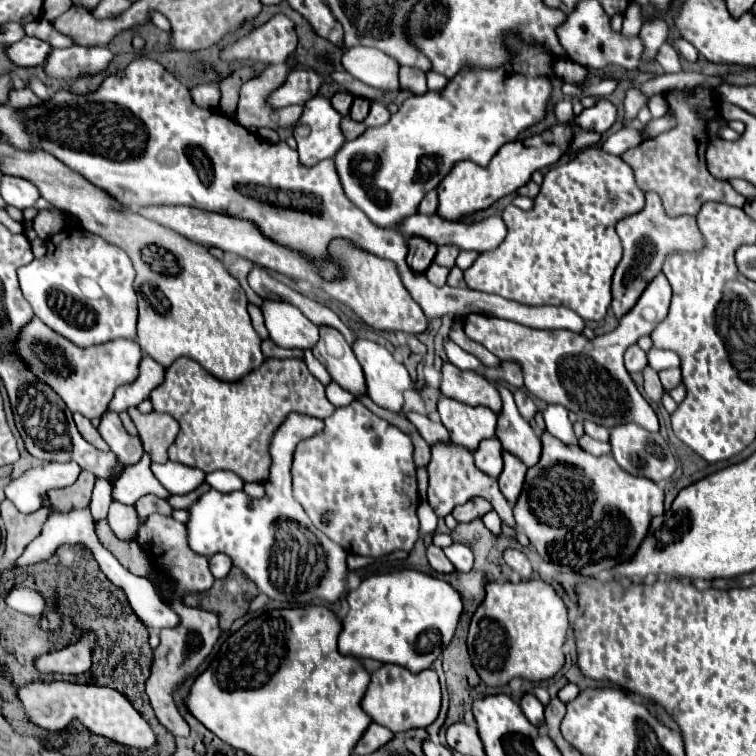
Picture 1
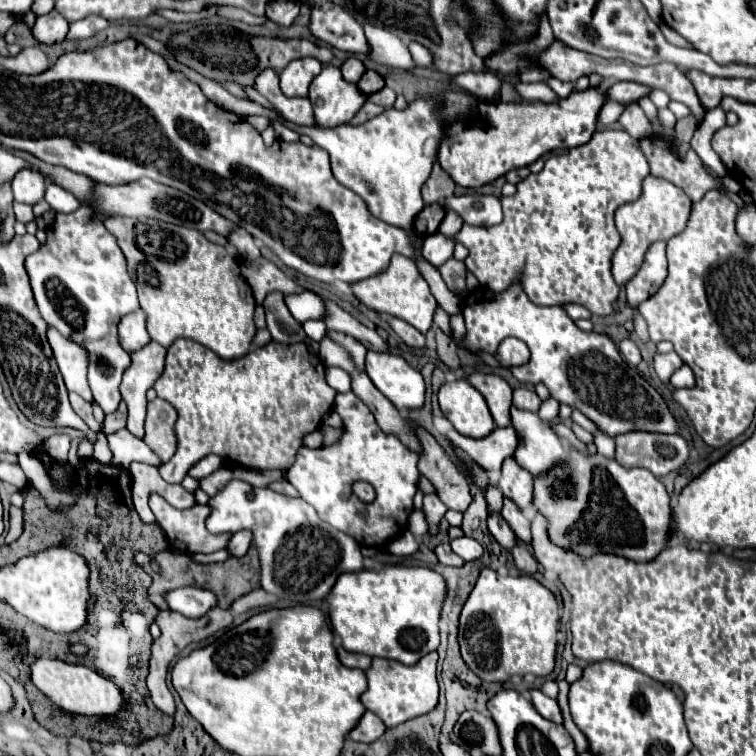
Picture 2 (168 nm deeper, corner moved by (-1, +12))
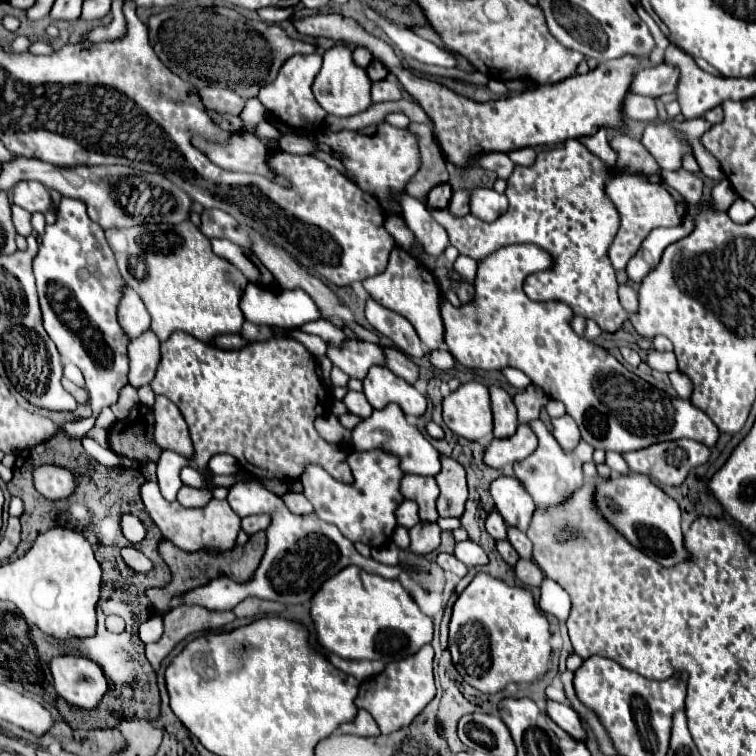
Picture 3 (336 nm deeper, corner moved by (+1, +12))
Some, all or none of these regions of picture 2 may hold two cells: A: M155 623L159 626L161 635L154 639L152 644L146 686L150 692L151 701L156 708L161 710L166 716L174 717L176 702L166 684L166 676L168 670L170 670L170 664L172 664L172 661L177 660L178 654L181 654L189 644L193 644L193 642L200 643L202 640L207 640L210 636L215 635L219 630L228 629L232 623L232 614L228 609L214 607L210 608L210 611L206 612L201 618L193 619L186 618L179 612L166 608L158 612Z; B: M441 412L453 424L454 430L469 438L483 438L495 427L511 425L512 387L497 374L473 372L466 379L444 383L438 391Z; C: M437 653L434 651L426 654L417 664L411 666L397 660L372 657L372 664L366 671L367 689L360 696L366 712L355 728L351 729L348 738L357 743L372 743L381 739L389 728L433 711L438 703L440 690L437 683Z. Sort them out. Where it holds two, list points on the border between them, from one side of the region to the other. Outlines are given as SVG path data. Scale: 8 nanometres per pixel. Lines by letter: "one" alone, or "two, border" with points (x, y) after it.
A: one
B: two, border (466, 378), (484, 398), (496, 426)
C: two, border (366, 711), (372, 711), (388, 728)

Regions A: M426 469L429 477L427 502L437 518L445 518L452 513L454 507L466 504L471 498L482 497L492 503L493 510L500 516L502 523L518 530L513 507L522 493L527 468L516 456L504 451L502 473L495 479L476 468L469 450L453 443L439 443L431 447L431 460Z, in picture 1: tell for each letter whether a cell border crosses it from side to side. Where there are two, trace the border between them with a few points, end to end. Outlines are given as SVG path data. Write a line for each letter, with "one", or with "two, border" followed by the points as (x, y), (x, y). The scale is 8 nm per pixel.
A: two, border (497, 479), (496, 481), (501, 493), (513, 506)

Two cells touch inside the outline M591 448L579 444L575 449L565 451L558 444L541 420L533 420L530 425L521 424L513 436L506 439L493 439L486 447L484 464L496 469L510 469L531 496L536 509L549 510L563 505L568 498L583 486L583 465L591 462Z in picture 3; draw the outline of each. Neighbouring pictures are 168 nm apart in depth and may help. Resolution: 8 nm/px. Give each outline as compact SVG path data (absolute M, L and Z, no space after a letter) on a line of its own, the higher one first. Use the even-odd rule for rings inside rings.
M539 419L533 420L530 427L538 438L538 446L531 456L512 465L510 474L524 486L535 503L536 509L553 509L563 505L578 488L583 486L583 470L581 468L585 462L591 462L593 454L591 454L591 448L585 444L579 444L570 451L563 450L552 432Z
M521 424L513 436L493 439L485 449L484 464L496 469L511 469L515 463L531 456L537 446L538 438L533 429Z

